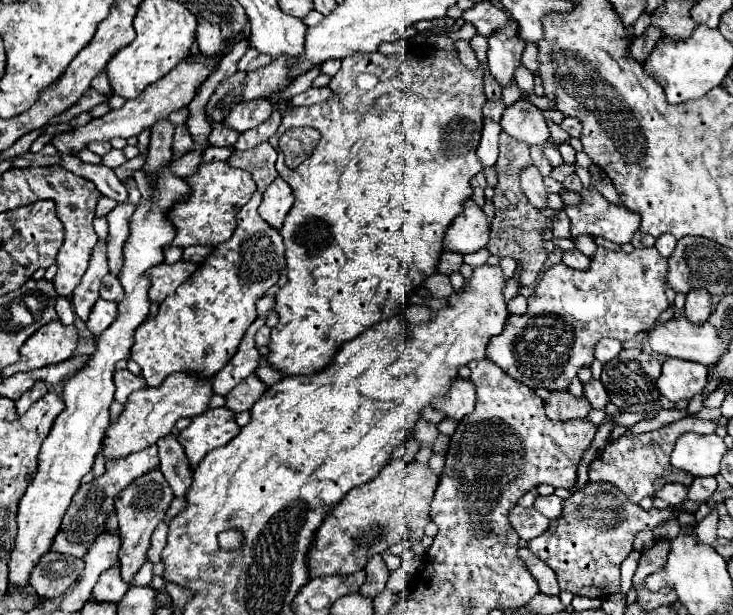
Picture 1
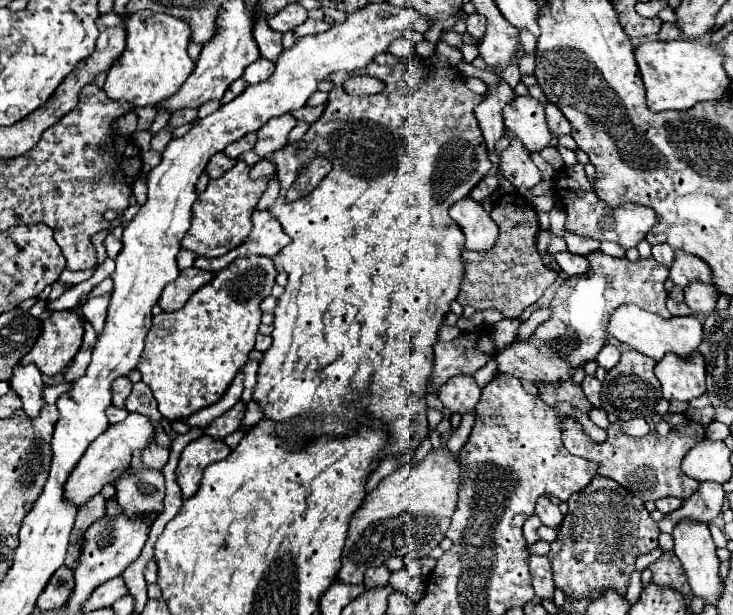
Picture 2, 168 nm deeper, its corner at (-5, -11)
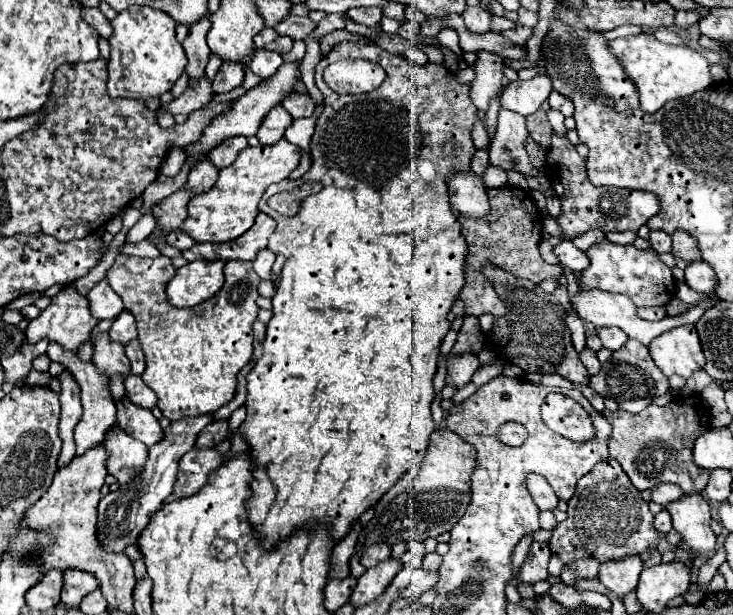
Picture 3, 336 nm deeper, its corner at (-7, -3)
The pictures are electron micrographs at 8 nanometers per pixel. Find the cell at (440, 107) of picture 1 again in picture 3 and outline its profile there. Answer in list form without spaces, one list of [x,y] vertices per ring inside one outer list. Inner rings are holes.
[[[379,49],[379,55],[367,55],[369,61],[381,65],[387,73],[387,79],[383,85],[367,95],[339,95],[327,87],[323,81],[323,71],[331,61],[331,55],[321,59],[321,63],[315,69],[315,83],[319,91],[325,97],[325,109],[317,119],[315,133],[311,137],[311,169],[297,181],[281,181],[277,185],[271,185],[261,203],[259,211],[271,215],[277,221],[277,229],[269,239],[269,251],[275,255],[285,257],[283,273],[277,283],[277,293],[273,297],[273,319],[267,325],[267,337],[263,343],[263,355],[255,363],[255,367],[247,375],[247,391],[249,399],[245,401],[247,407],[247,419],[241,423],[239,433],[247,439],[249,449],[255,455],[255,471],[253,471],[253,497],[247,503],[249,521],[253,527],[263,535],[265,547],[273,547],[281,537],[291,535],[295,529],[307,525],[307,523],[331,523],[333,525],[333,539],[343,539],[351,523],[361,517],[361,513],[375,505],[385,491],[389,491],[397,479],[403,473],[417,471],[427,443],[429,435],[433,433],[433,419],[431,419],[431,401],[435,397],[433,393],[433,375],[437,373],[437,361],[439,361],[439,347],[447,331],[451,329],[451,323],[447,321],[447,313],[451,311],[451,305],[457,301],[459,291],[465,283],[465,259],[467,259],[467,241],[461,235],[461,223],[451,211],[449,205],[449,193],[447,193],[447,179],[455,173],[465,173],[471,169],[471,157],[477,151],[471,139],[471,131],[477,117],[477,109],[473,107],[473,101],[469,97],[469,85],[463,85],[455,79],[453,71],[449,71],[445,65],[425,65],[419,67],[411,63],[401,53],[389,53]],[[305,181],[321,181],[323,189],[315,195],[309,195],[301,201],[299,211],[295,217],[285,217],[277,211],[273,211],[267,205],[267,199],[279,191],[299,187]]]

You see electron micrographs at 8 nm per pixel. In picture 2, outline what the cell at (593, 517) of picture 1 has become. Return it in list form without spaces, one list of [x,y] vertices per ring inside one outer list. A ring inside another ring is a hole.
[[[595,475],[585,489],[569,497],[567,505],[569,511],[547,555],[553,563],[555,585],[567,597],[591,595],[591,599],[597,599],[607,587],[625,593],[637,557],[659,547],[659,527],[649,517],[643,501],[635,499],[619,483]]]

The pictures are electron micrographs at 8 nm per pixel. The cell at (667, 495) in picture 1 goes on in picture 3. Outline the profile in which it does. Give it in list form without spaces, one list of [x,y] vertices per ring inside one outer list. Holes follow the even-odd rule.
[[[661,483],[661,485],[651,489],[651,499],[655,503],[663,505],[663,507],[673,503],[673,501],[677,501],[677,499],[681,499],[681,497],[683,497],[683,491],[677,485],[673,485],[673,483]]]

